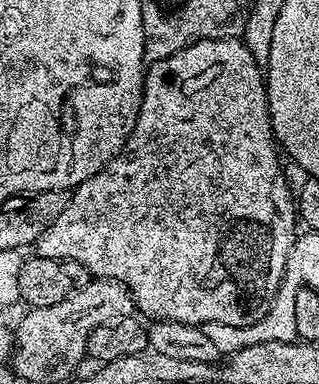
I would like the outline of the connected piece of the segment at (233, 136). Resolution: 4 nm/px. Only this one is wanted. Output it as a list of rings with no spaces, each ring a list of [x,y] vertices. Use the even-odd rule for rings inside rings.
[[[230,37],[201,40],[166,59],[153,61],[145,69],[142,82],[142,101],[138,107],[138,117],[126,144],[96,174],[88,177],[69,193],[70,201],[64,206],[60,218],[40,234],[36,245],[39,260],[71,260],[86,272],[91,272],[102,282],[113,282],[129,293],[133,307],[139,317],[147,316],[150,322],[172,324],[223,324],[233,328],[252,326],[266,315],[270,301],[279,287],[278,279],[288,268],[290,250],[294,247],[296,231],[296,204],[292,199],[292,188],[286,185],[286,176],[278,165],[279,149],[270,131],[270,109],[268,88],[264,83],[264,72],[259,61],[247,49],[245,41]]]

